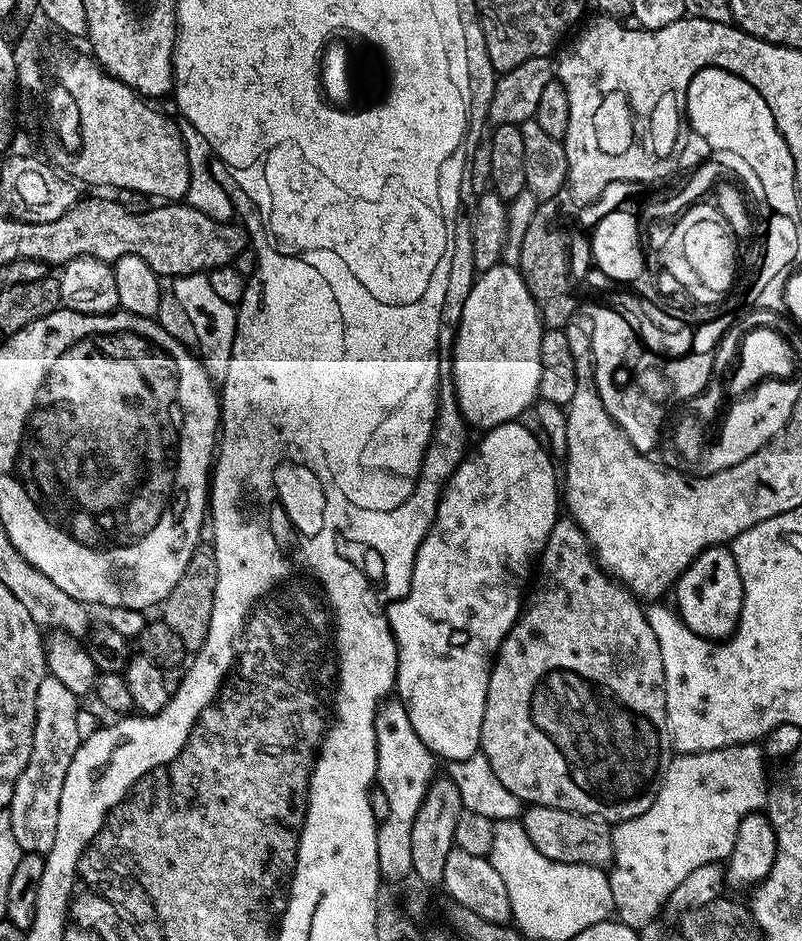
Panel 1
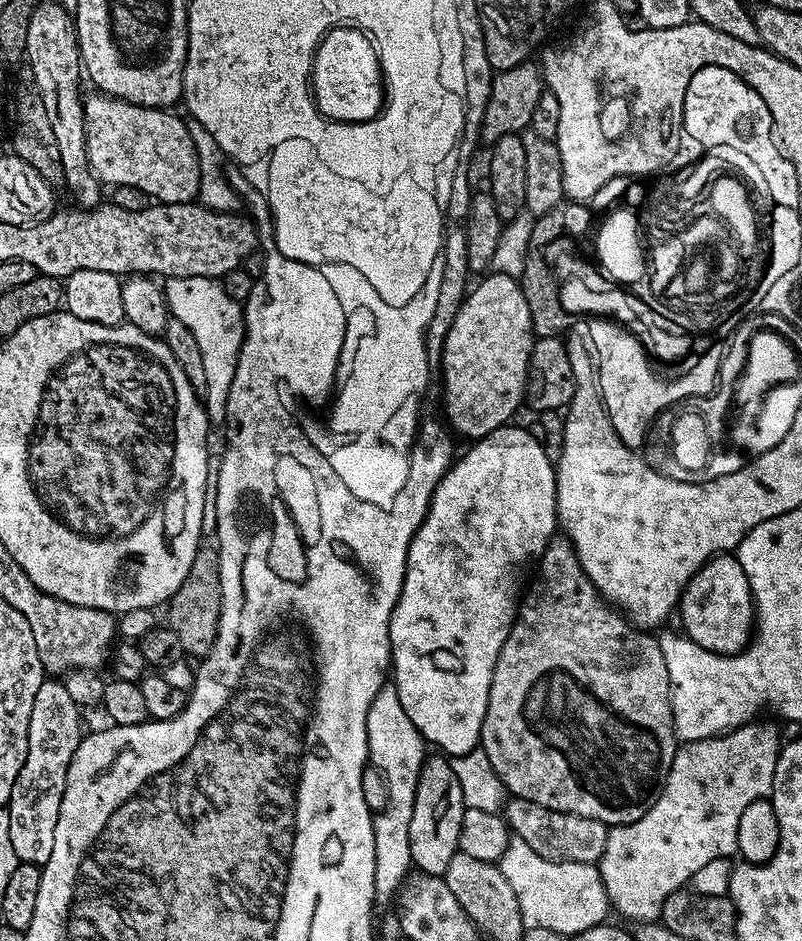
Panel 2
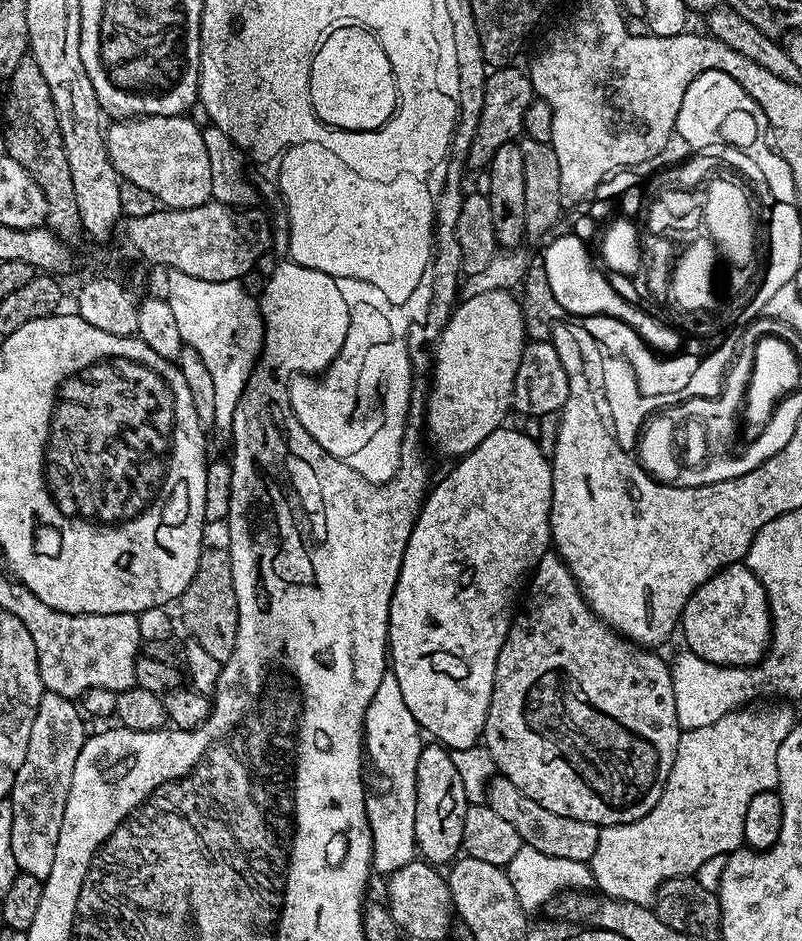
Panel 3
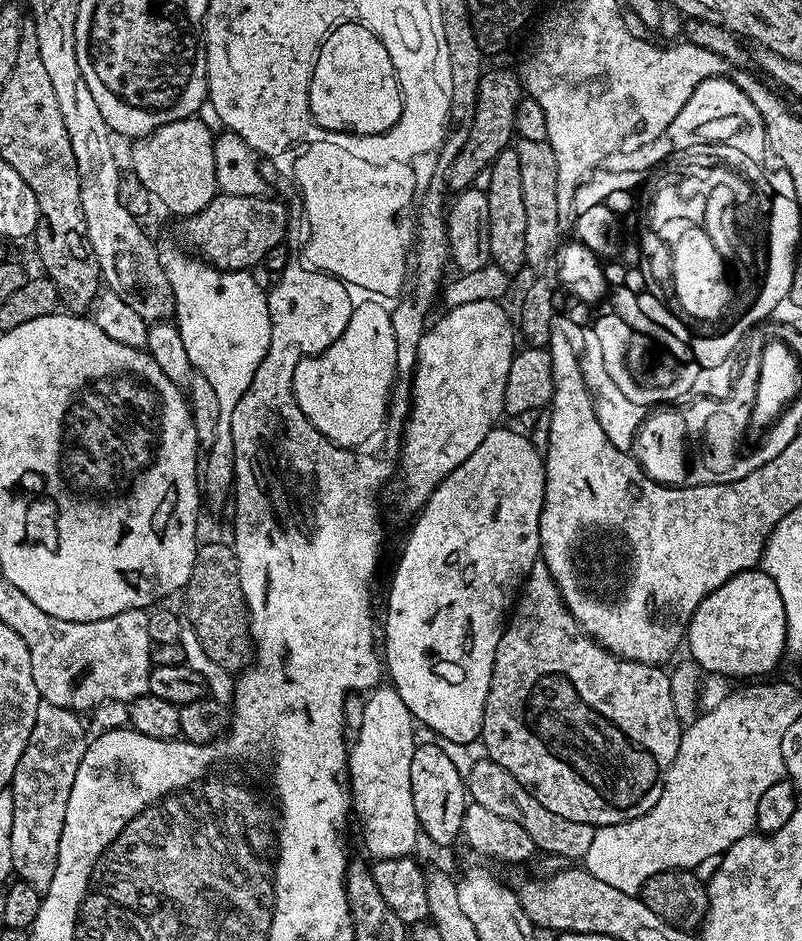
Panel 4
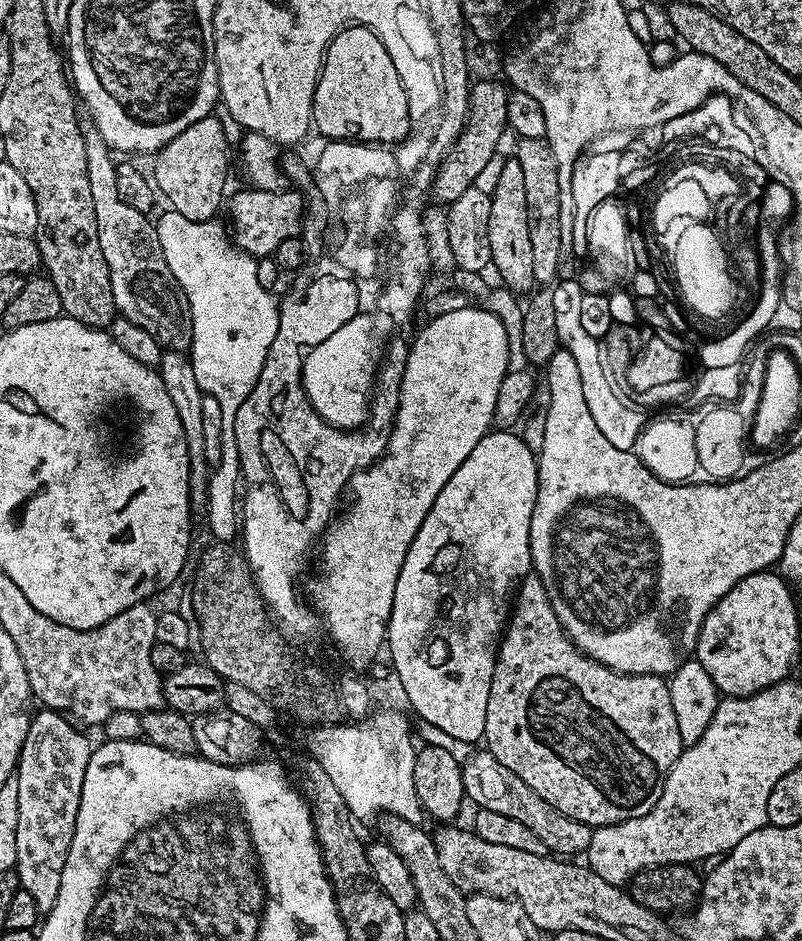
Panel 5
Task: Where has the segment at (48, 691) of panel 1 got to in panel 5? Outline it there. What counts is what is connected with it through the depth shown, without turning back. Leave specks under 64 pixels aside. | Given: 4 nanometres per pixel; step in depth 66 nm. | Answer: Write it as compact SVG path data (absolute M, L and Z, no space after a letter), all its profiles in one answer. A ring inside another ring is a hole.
M55 710L37 711L30 722L30 730L26 734L26 742L20 751L20 760L16 764L14 773L14 779L18 782L18 830L16 831L16 866L14 871L16 877L20 880L20 887L25 888L31 894L41 914L47 914L54 906L54 902L58 898L58 886L62 886L62 870L66 866L66 854L70 850L70 842L74 834L76 815L78 814L80 795L82 794L82 782L86 778L86 766L92 757L93 745L91 743L88 744L87 738L75 726L77 727L67 715Z

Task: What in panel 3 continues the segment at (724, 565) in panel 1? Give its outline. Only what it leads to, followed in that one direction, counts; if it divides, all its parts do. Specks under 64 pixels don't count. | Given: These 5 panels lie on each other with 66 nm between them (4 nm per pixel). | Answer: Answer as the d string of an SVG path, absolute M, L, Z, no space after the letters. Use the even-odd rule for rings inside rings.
M747 563L728 564L725 568L714 573L706 582L690 594L681 616L679 627L684 628L684 640L687 651L695 656L701 656L706 662L720 664L723 668L749 668L758 664L768 651L768 642L772 638L772 618L768 611L768 596L764 593L759 578L750 571Z

